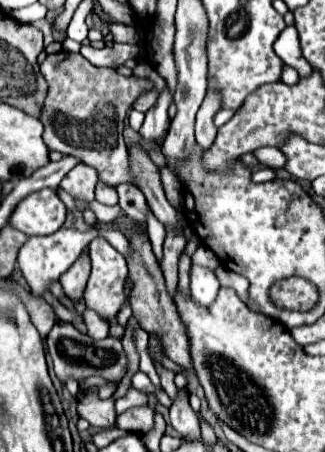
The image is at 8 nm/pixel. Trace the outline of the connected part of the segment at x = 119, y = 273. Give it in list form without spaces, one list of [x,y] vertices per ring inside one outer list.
[[[104,237],[92,239],[92,243],[88,245],[88,249],[90,249],[90,257],[92,257],[92,273],[90,273],[86,291],[84,291],[84,303],[86,303],[88,309],[92,309],[100,317],[104,317],[108,323],[114,323],[116,315],[126,305],[126,293],[124,293],[126,273],[128,273],[126,261],[124,261],[124,257]]]

